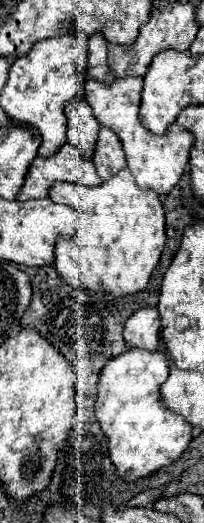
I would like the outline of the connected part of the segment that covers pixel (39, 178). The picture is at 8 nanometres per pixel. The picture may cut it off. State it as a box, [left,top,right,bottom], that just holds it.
[18,142,102,200]

